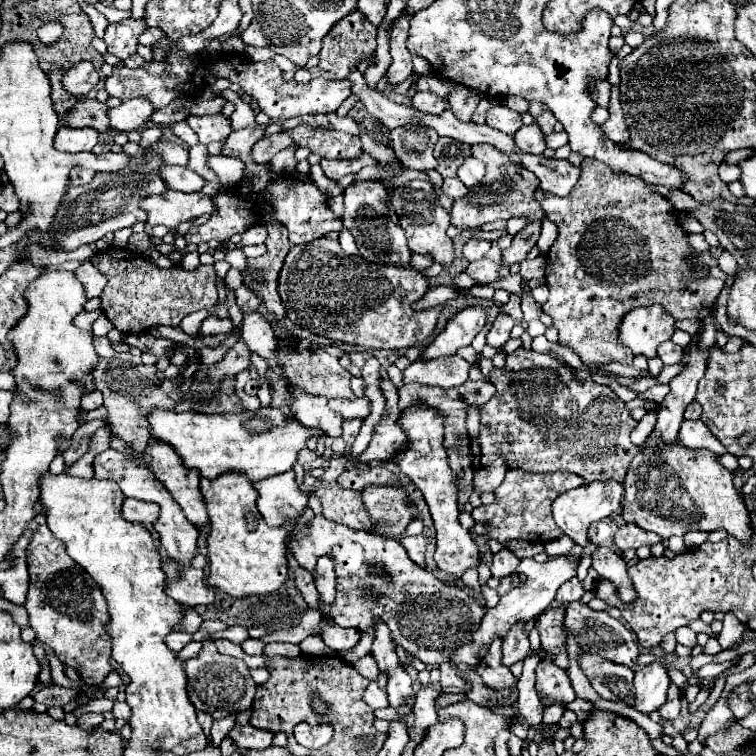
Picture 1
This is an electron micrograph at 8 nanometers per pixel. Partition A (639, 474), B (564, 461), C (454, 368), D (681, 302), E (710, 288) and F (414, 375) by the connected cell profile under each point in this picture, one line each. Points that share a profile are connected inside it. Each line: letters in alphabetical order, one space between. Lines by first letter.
A
B
C F
D E

